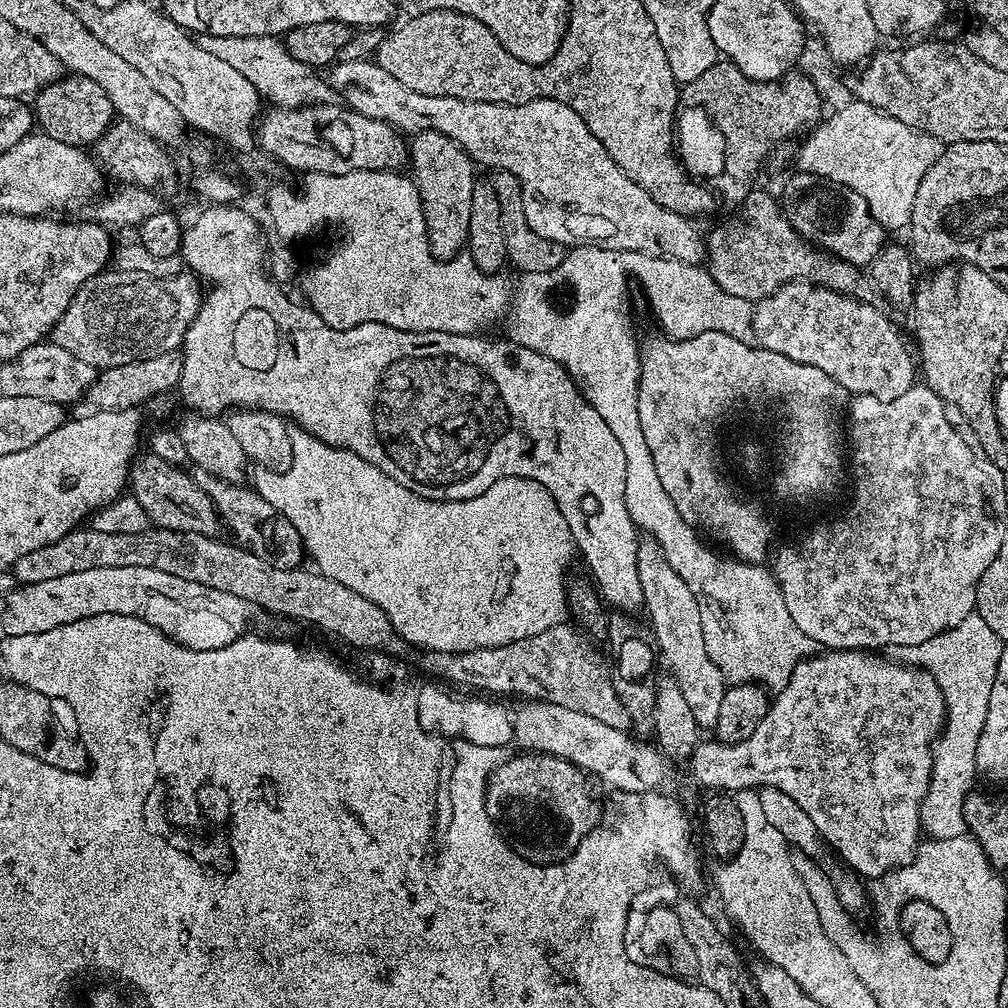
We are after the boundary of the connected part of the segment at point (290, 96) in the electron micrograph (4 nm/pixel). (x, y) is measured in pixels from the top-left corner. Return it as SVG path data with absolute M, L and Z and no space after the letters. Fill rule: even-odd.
M205 36L198 40L202 50L210 50L214 58L227 62L243 74L269 105L278 108L300 108L303 104L322 104L333 99L332 85L317 69L303 64L290 54L283 39L275 36Z

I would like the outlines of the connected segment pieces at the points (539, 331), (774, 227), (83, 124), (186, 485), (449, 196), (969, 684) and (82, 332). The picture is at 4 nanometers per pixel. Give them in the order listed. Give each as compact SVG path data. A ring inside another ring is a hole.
M580 244L571 247L564 255L563 261L550 271L536 271L525 272L519 278L516 284L514 294L512 296L512 304L510 306L510 332L508 332L509 339L515 341L516 344L526 346L528 349L534 350L535 353L542 354L544 357L550 358L552 361L558 362L564 367L568 373L571 374L572 379L576 381L577 387L583 393L584 399L588 404L594 406L594 410L602 415L602 420L606 422L609 429L617 438L618 442L622 445L622 450L626 455L626 506L630 512L630 518L636 523L637 529L646 531L650 534L651 539L655 540L657 546L662 550L662 554L666 558L666 562L670 562L670 566L674 566L674 570L678 570L678 578L682 578L682 582L686 582L686 586L690 586L690 594L694 594L694 602L698 602L698 614L702 622L702 638L706 638L706 654L710 654L710 658L714 658L714 662L718 666L718 670L722 670L725 681L729 685L735 684L759 684L768 690L779 690L783 688L784 683L790 678L790 674L794 670L794 666L798 666L798 662L802 662L806 657L813 655L817 651L818 645L815 644L810 638L806 638L806 634L802 634L802 630L798 630L794 618L790 618L790 610L786 610L786 598L782 598L782 592L776 582L776 577L772 575L771 571L764 564L748 564L745 560L737 560L731 555L723 554L719 556L711 547L704 547L704 568L680 568L680 528L688 525L682 518L682 514L678 514L675 508L673 512L656 512L656 504L669 504L670 494L666 494L666 490L660 491L660 496L648 496L648 488L640 488L640 472L648 472L652 469L652 455L644 441L639 439L642 434L642 424L638 422L638 388L624 388L624 384L638 384L640 381L640 351L638 339L634 336L632 328L632 316L630 314L630 304L628 302L628 274L636 276L648 298L648 302L656 316L656 322L662 329L668 320L672 320L672 312L668 312L668 308L664 308L664 292L668 292L668 288L672 288L672 284L668 284L668 280L664 280L664 276L680 276L680 272L676 272L676 268L684 268L684 263L677 262L677 264L664 264L666 261L664 256L654 256L644 254L641 251L624 251L624 250L610 250L604 245L596 244ZM562 284L570 286L572 290L572 304L566 310L560 310L554 304L548 302L548 290L556 288Z
M756 186L750 194L746 194L744 200L739 201L737 208L739 209L734 217L716 227L710 234L707 233L706 236L706 269L726 294L755 302L776 292L792 280L810 280L814 284L821 284L823 288L840 292L843 296L854 296L857 300L872 302L877 299L872 281L857 265L828 255L794 230L792 223L784 216L781 201L777 197L775 200L770 193L763 192L760 186Z
M65 74L60 79L50 82L45 88L35 93L34 120L39 131L50 138L58 138L58 142L66 142L75 148L87 149L94 146L102 134L112 124L116 111L110 102L106 90L98 86L98 82L90 82L90 78L75 74Z
M137 455L130 469L130 494L138 498L138 506L146 510L149 525L203 536L221 535L220 515L210 494L206 494L184 468L174 468L170 462L162 462L162 458Z
M434 130L415 133L410 140L410 178L416 183L416 189L422 202L424 221L428 231L428 245L433 256L442 260L451 260L465 247L470 222L470 202L472 191L478 179L474 162L446 134Z
M975 614L962 618L962 622L958 622L956 626L950 630L946 630L942 634L938 634L934 638L930 638L926 642L922 642L918 646L910 646L903 649L902 660L903 663L909 666L923 668L925 672L929 672L934 678L934 682L940 687L944 695L944 727L935 741L932 749L932 773L930 774L929 786L926 790L926 796L922 798L922 806L920 807L920 831L925 837L941 840L942 838L952 838L954 836L965 835L966 829L964 827L964 802L968 797L968 793L973 791L974 784L972 779L977 779L978 773L976 771L976 751L978 750L978 738L982 734L982 726L986 722L986 710L990 702L990 690L994 686L994 674L998 670L998 658L1002 654L1002 650L1006 647L1005 641L998 638L998 634L994 634L994 630L990 630L990 626L986 626L986 622L982 622L982 618Z
M105 270L77 290L70 306L66 306L66 314L62 314L53 326L50 340L98 370L126 366L126 362L142 362L142 358L175 352L183 345L184 335L198 314L201 299L201 281L191 274L154 278L154 274L142 274L142 270Z

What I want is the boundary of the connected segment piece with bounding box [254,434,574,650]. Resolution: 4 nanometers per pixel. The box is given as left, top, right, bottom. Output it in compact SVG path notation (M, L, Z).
M296 434L293 435L292 445L294 446L294 462L292 468L286 470L283 474L277 474L275 472L268 472L265 468L257 467L254 472L254 480L256 476L255 487L256 492L262 498L266 498L270 502L270 506L281 509L285 516L289 517L292 521L293 526L298 530L298 534L303 538L305 553L313 560L313 565L320 565L319 572L326 578L334 578L334 582L342 582L342 586L350 586L354 588L358 594L362 594L362 598L370 598L370 602L374 602L379 608L388 613L394 621L394 627L396 635L400 637L401 641L405 645L408 644L428 644L429 649L432 650L467 650L477 646L502 646L503 644L509 644L514 642L519 637L530 638L534 634L542 634L542 630L546 630L550 626L558 626L559 624L565 623L566 617L569 615L568 611L568 589L569 585L564 584L564 575L568 572L568 563L571 562L572 556L574 560L574 545L572 543L572 531L570 526L564 524L560 511L556 509L556 503L553 500L548 499L548 491L546 486L542 486L537 480L531 480L530 478L518 478L517 476L507 476L502 478L498 482L494 482L490 486L490 490L482 490L482 494L478 494L474 498L469 500L431 500L430 498L422 498L418 494L414 494L410 490L406 490L406 486L402 486L398 482L394 482L392 476L385 476L378 470L378 466L374 466L370 462L361 460L358 454L354 454L350 450L341 448L337 450L334 446L328 445L326 442L317 441L314 437L307 434Z

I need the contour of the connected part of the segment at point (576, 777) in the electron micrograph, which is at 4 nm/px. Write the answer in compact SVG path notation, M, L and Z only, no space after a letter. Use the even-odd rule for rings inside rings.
M525 751L524 756L512 756L495 765L488 773L488 782L484 790L484 804L488 807L488 815L493 821L502 823L502 835L513 848L519 852L523 860L532 864L555 864L569 856L601 823L600 804L588 793L589 781L585 773L568 760L557 756L549 756L547 752Z

